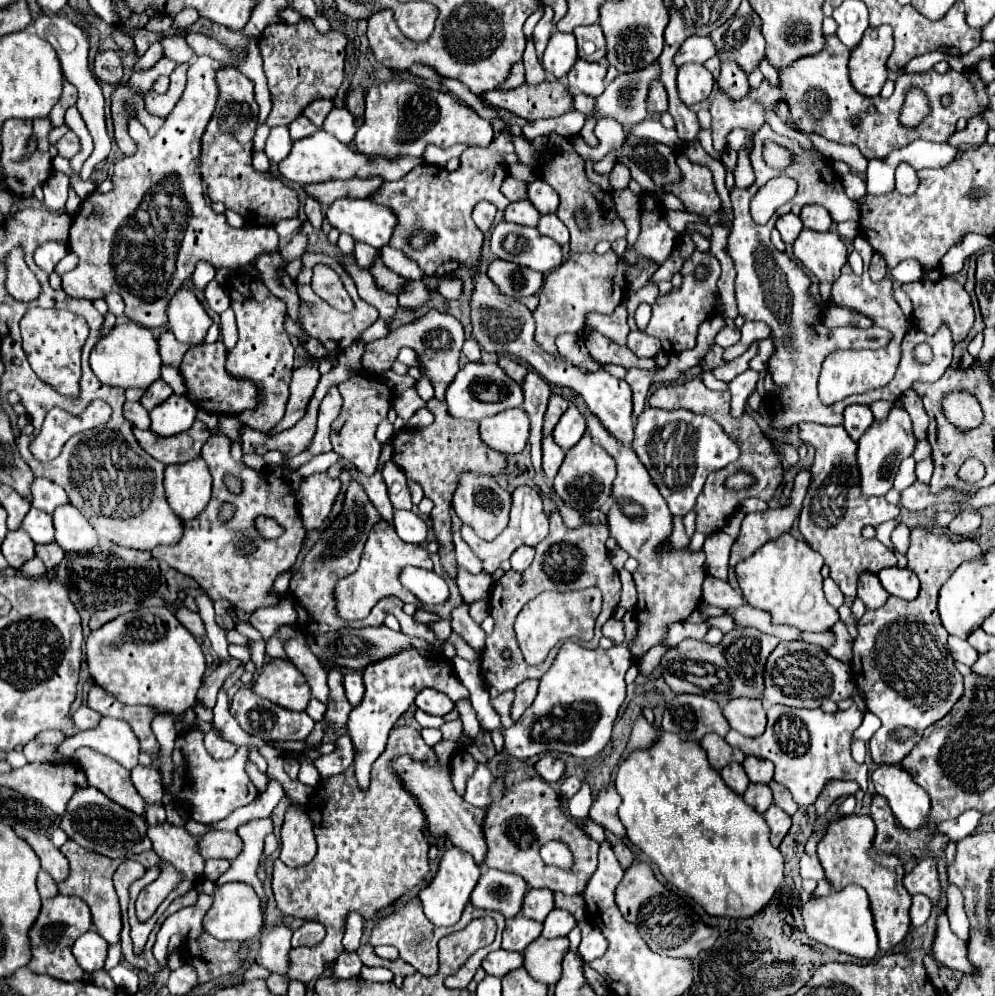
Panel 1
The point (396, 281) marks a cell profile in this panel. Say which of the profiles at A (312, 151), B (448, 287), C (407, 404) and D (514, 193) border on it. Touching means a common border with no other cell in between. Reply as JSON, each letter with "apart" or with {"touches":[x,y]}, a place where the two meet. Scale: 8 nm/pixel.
{"A":"apart","B":"apart","C":"apart","D":"apart"}

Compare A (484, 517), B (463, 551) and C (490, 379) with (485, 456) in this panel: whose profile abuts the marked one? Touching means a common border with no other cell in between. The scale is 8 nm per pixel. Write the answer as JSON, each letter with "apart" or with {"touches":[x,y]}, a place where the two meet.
{"A":{"touches":[459,482]},"B":{"touches":[452,541]},"C":{"touches":[458,417]}}

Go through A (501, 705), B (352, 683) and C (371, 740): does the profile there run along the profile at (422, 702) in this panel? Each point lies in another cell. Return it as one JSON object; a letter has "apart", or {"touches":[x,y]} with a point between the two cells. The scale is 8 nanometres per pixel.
{"A":"apart","B":"apart","C":{"touches":[437,690]}}

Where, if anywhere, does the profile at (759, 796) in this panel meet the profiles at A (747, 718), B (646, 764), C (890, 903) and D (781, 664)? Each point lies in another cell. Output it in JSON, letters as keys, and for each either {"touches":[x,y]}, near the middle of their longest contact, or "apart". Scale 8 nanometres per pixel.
{"A":"apart","B":{"touches":[750,806]},"C":"apart","D":"apart"}

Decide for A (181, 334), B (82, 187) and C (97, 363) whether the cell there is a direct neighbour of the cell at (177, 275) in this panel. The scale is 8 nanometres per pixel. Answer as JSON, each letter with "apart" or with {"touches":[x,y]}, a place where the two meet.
{"A":{"touches":[168,304]},"B":{"touches":[88,195]},"C":{"touches":[138,323]}}

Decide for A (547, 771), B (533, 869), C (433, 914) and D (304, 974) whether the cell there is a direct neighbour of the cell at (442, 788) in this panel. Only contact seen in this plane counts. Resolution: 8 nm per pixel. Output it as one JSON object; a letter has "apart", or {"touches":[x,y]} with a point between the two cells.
{"A":"apart","B":{"touches":[484,837]},"C":{"touches":[469,854]},"D":{"touches":[404,787]}}

